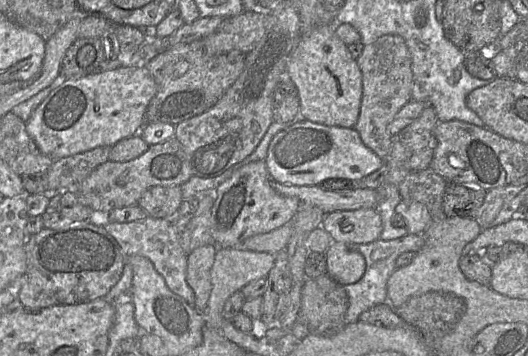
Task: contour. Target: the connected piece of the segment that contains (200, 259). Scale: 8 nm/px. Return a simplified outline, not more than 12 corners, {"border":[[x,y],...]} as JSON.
{"border":[[218,246],[187,254],[186,281],[202,314],[210,297],[211,268]]}

